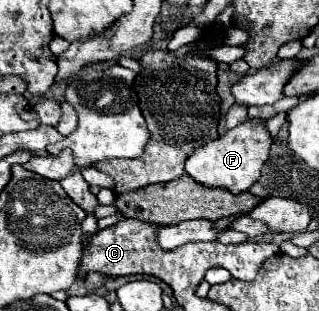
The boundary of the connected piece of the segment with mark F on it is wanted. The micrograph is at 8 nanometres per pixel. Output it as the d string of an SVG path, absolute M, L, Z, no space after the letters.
M246 119L238 127L226 131L222 137L202 145L186 159L186 173L208 187L224 187L232 193L242 193L250 189L258 177L260 169L268 159L268 151L272 145L270 131L264 119Z

